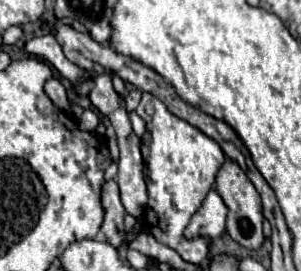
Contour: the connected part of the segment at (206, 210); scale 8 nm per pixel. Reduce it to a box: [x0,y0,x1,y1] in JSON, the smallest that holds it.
[183,189,227,239]

